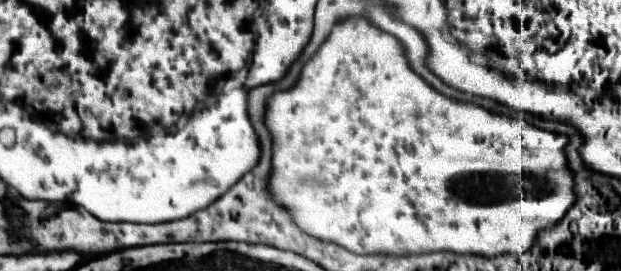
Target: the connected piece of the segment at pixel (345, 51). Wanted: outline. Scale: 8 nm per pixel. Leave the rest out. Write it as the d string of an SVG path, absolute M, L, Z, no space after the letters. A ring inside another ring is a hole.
M349 19L335 25L329 39L311 57L311 61L305 63L297 85L289 91L275 93L267 103L267 129L273 137L273 175L269 177L269 187L271 187L269 191L275 201L283 203L291 211L295 223L305 233L323 241L339 243L345 249L359 255L367 255L367 253L407 255L407 253L427 253L427 251L453 251L453 253L473 253L473 255L501 255L501 253L521 255L533 245L541 229L553 225L567 213L567 209L575 203L575 195L571 189L573 177L571 177L571 171L567 169L567 161L563 155L567 137L557 137L557 135L553 137L553 133L535 129L527 125L525 121L511 119L511 123L513 121L515 121L515 127L523 127L523 131L527 131L527 145L515 143L515 137L513 137L513 143L511 145L505 143L507 149L503 149L501 139L495 139L493 113L477 105L455 103L451 99L441 97L420 76L415 75L410 67L407 69L401 41L371 27L365 19ZM531 185L537 185L537 191L551 191L551 199L549 197L545 199L545 195L541 197Z

